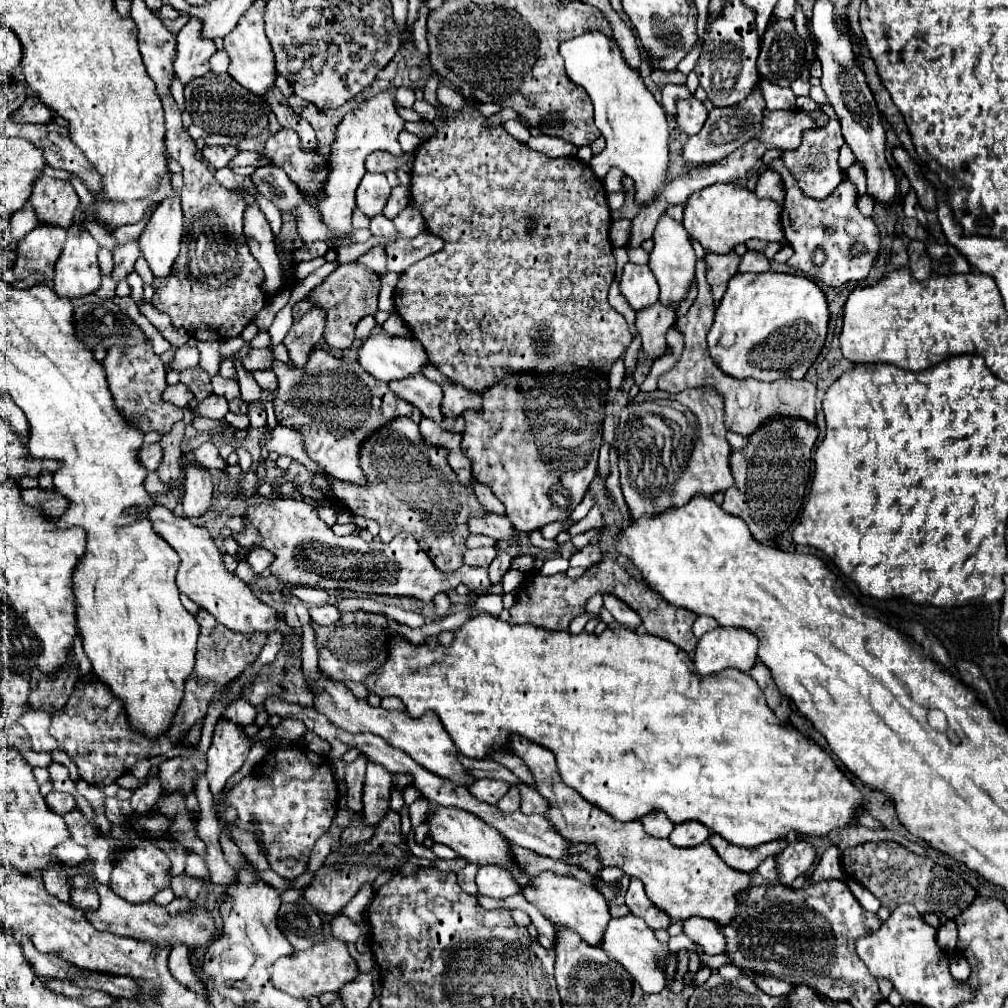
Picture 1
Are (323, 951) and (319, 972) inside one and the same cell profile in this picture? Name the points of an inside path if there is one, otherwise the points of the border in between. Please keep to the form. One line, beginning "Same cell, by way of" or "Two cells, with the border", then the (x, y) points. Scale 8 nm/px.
Same cell, by way of (314, 959)

